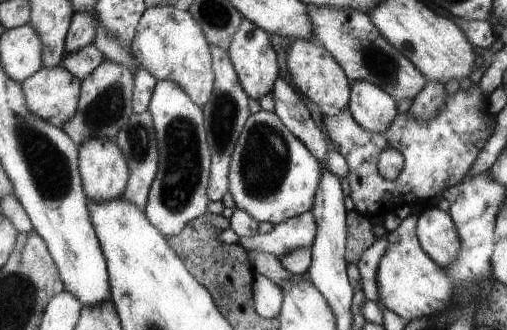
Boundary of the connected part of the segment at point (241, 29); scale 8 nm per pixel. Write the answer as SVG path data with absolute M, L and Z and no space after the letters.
M242 19L240 25L232 31L230 35L230 47L226 51L228 61L240 81L242 91L246 93L248 99L260 99L262 95L266 95L276 79L278 79L278 63L276 63L276 53L272 51L272 45L268 41L268 33L264 33L260 27L256 27L254 23Z

